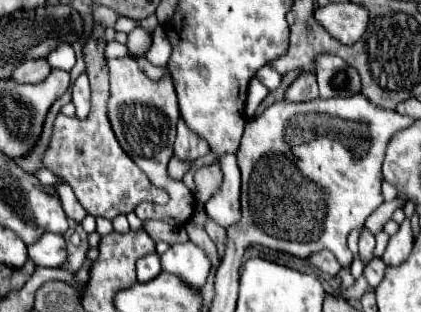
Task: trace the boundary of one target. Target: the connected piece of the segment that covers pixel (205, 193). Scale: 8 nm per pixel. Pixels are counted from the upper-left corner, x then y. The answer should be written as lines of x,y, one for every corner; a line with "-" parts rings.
218,163
204,165
194,173
194,183
196,183
196,201
198,205
204,205
220,187
222,183
222,171

